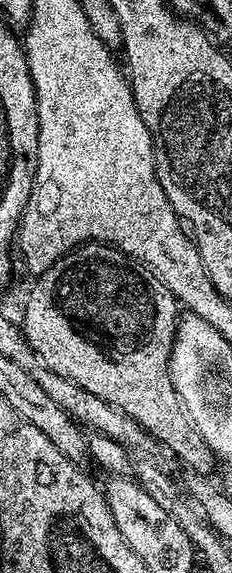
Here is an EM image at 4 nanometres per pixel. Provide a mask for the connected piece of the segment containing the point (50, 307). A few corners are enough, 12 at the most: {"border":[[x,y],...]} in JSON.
{"border":[[117,247],[66,252],[20,328],[44,366],[183,468],[214,450],[170,376],[174,294]]}

